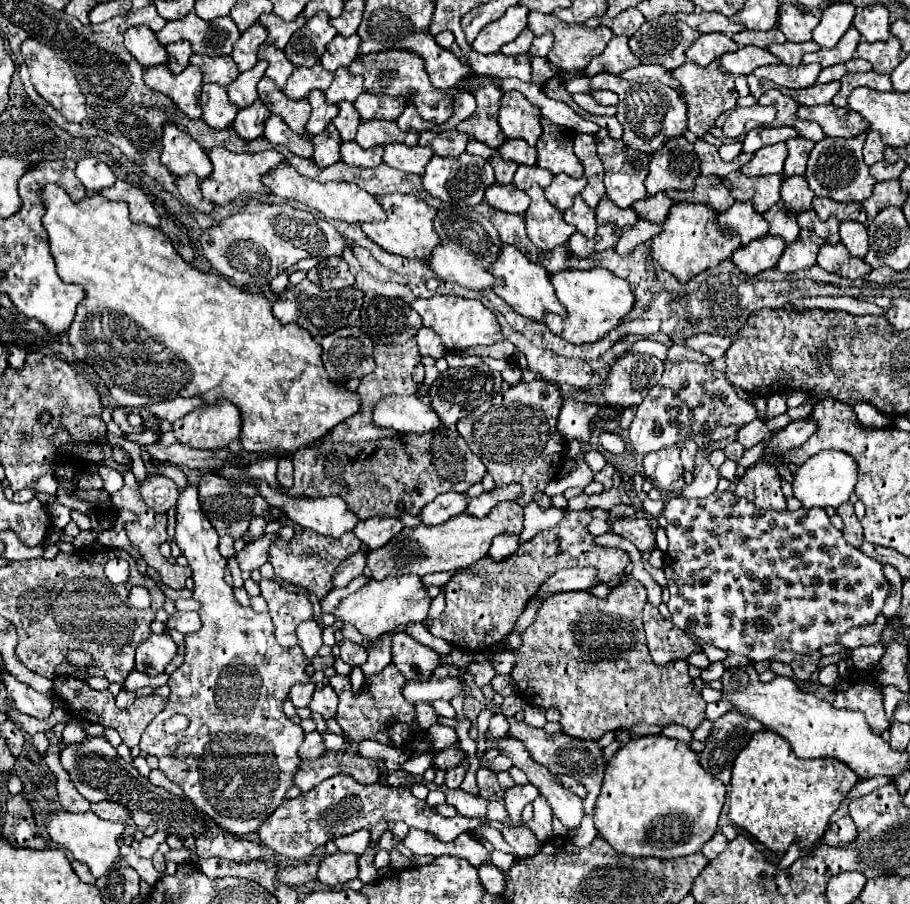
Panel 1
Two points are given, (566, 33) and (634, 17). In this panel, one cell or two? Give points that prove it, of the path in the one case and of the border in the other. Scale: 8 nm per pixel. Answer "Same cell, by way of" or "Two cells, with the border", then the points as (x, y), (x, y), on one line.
Two cells, with the border (585, 23), (587, 26), (590, 27), (597, 27), (602, 25), (608, 26), (613, 31), (614, 35)

